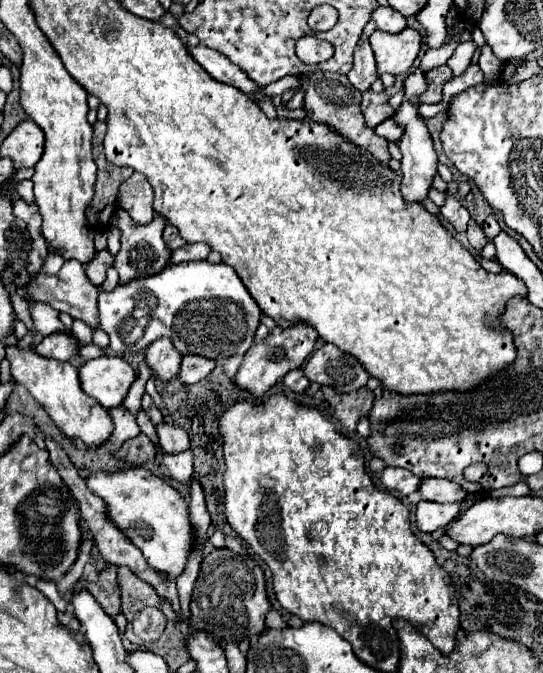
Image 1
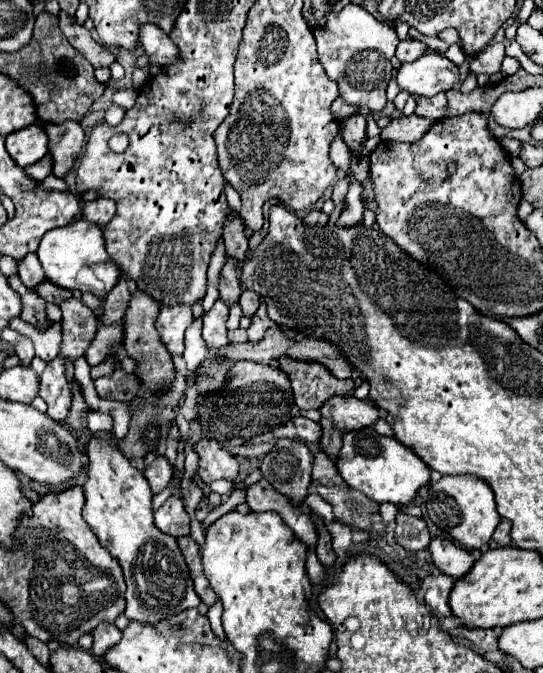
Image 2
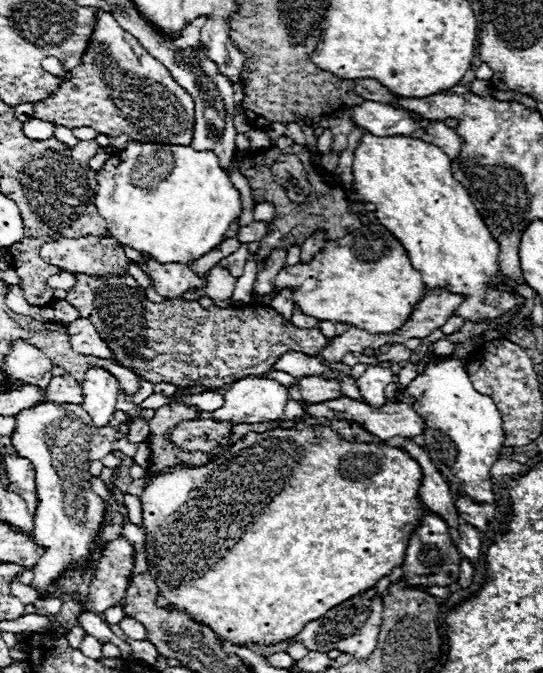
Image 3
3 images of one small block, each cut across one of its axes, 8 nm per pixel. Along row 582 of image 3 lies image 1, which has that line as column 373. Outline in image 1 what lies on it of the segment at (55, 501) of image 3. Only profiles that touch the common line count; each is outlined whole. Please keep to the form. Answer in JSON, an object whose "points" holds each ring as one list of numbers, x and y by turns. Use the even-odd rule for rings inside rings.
{"points":[[404,28,398,34,388,34,376,30,370,36,370,44,376,56,378,74,390,72,390,74,406,74,422,46,422,34,414,28]]}

